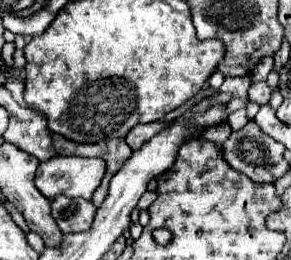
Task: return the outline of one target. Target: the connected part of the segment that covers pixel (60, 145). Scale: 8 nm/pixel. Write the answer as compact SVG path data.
M51 133L53 137L53 145L57 153L71 153L71 155L81 155L81 157L101 157L107 163L107 171L101 179L101 185L95 189L93 193L93 203L101 205L101 201L105 201L107 197L107 187L111 177L121 169L121 165L131 157L133 149L125 143L125 139L113 139L113 141L101 141L101 143L75 143L69 141L65 137L57 137L55 133Z

